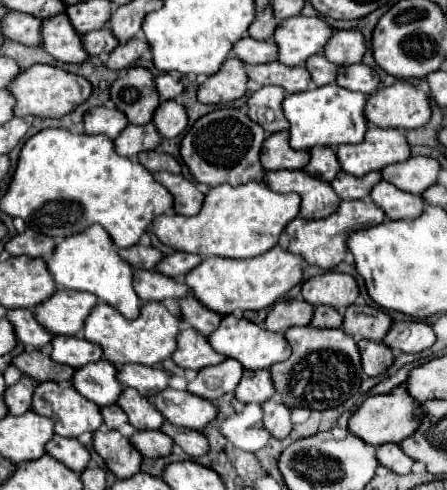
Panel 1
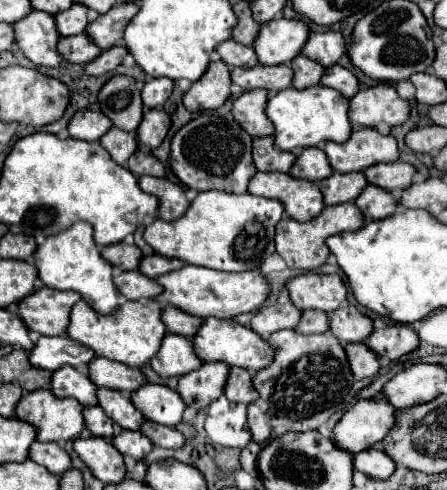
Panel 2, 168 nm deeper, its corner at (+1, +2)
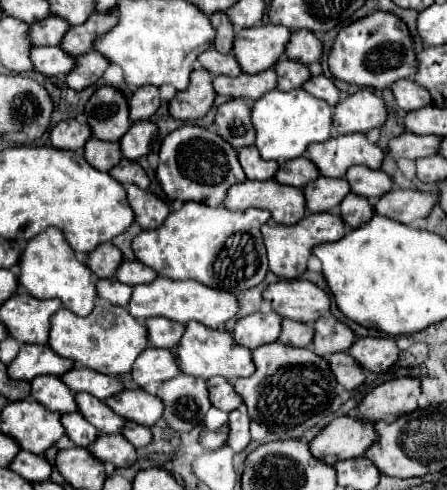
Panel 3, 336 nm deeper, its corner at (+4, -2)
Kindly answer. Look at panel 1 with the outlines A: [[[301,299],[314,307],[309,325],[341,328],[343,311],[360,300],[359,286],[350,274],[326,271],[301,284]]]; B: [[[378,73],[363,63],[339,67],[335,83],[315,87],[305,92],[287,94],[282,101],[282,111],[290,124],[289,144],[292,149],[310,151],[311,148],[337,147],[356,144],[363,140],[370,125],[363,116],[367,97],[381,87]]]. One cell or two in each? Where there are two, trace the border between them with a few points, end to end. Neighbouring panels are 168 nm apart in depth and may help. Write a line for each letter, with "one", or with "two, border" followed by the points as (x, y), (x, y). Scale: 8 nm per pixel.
A: two, border (314, 307), (316, 305), (328, 305), (341, 312)
B: two, border (335, 83), (343, 88), (364, 93), (367, 96)

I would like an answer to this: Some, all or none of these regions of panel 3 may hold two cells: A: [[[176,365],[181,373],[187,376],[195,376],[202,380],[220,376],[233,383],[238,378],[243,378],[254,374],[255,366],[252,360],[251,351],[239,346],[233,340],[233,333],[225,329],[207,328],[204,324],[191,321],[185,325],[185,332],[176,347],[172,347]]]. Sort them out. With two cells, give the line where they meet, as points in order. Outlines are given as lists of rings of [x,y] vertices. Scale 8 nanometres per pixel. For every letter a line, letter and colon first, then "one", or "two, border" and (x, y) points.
A: one

